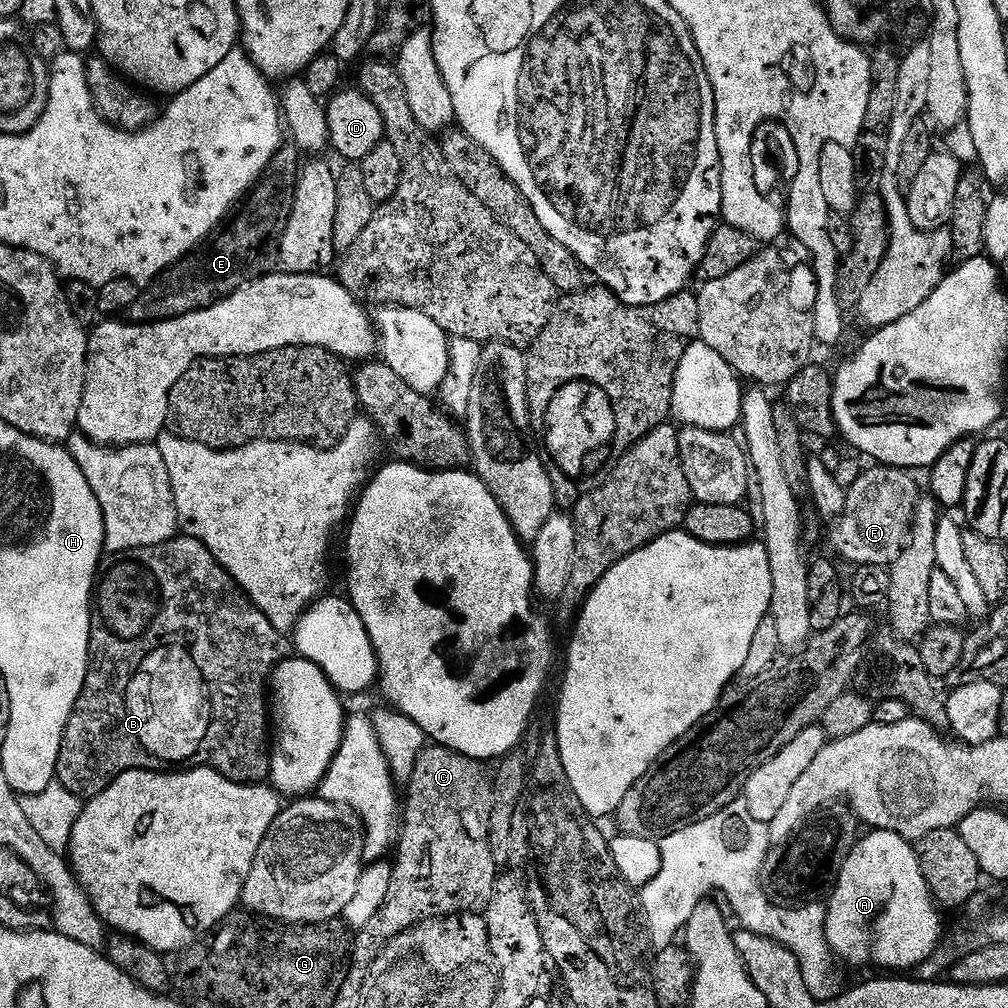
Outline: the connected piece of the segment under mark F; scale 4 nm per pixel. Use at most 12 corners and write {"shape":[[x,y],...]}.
{"shape":[[868,466],[846,489],[828,544],[888,568],[912,536],[911,471]]}

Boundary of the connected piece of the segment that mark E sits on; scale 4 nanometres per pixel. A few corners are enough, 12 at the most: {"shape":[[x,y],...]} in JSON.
{"shape":[[281,147],[243,203],[128,308],[157,324],[269,275],[300,149]]}

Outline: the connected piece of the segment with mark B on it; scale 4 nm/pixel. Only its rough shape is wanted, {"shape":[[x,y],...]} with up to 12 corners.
{"shape":[[192,536],[117,552],[56,780],[272,775],[290,640]]}

